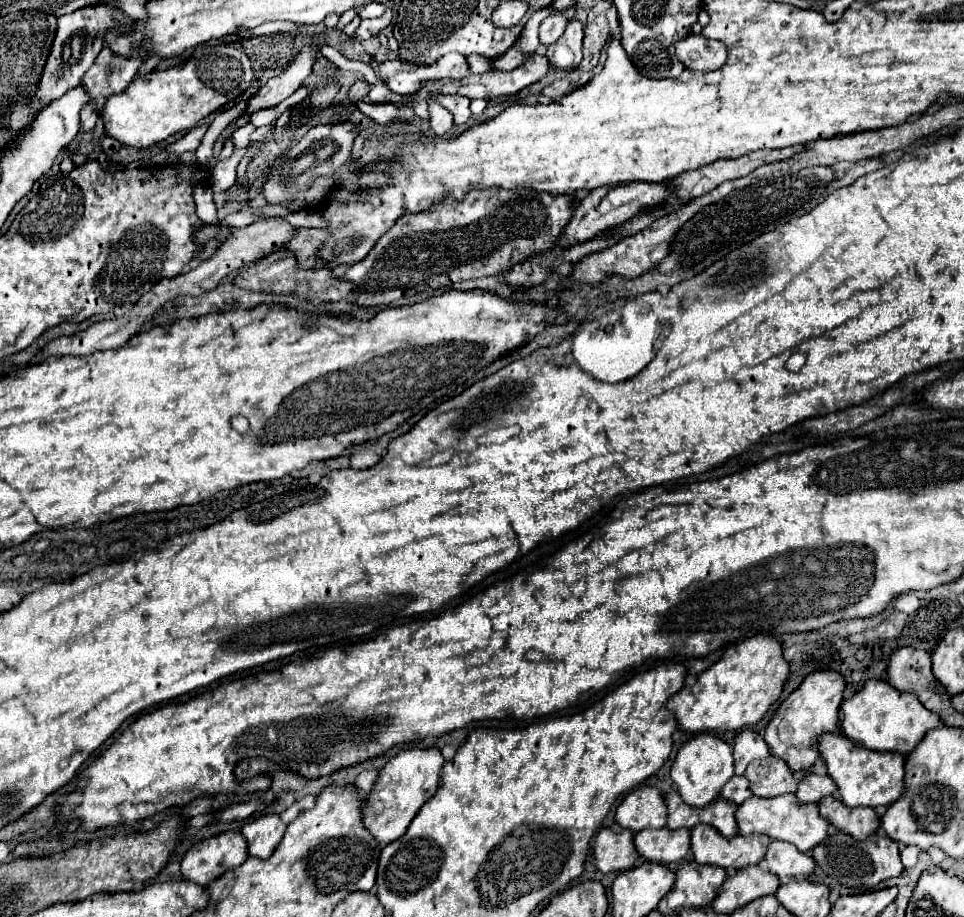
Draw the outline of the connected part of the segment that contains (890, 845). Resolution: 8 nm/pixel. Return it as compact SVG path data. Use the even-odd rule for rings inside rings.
M835 833L829 835L823 845L817 845L813 849L813 859L831 879L849 889L871 889L873 885L899 877L903 873L899 843L887 839L885 835L871 835L865 841L857 841L845 833Z

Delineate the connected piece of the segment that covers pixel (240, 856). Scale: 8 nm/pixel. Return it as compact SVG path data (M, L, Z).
M225 831L195 843L181 861L181 873L187 881L209 885L227 869L241 865L247 859L247 841L239 831Z

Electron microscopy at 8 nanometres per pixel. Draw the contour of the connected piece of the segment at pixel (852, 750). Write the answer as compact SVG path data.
M827 733L819 737L819 751L827 763L827 771L837 783L841 801L847 807L889 807L891 803L899 801L905 787L905 757L901 753L879 753L869 751L845 735Z

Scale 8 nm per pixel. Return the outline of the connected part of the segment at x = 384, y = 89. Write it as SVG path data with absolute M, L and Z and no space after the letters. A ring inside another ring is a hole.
M376 73L372 88L368 96L374 103L388 102L396 104L400 101L403 101L410 106L412 106L414 103L414 95L403 96L392 92L386 85L381 82Z

